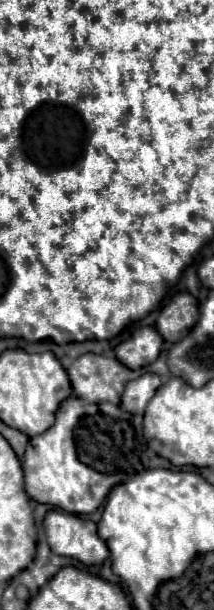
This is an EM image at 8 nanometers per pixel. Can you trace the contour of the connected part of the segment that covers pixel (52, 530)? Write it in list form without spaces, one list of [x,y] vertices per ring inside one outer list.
[[[49,511],[45,515],[45,535],[55,555],[73,557],[83,565],[101,565],[109,557],[109,549],[99,539],[97,525],[65,511]]]

